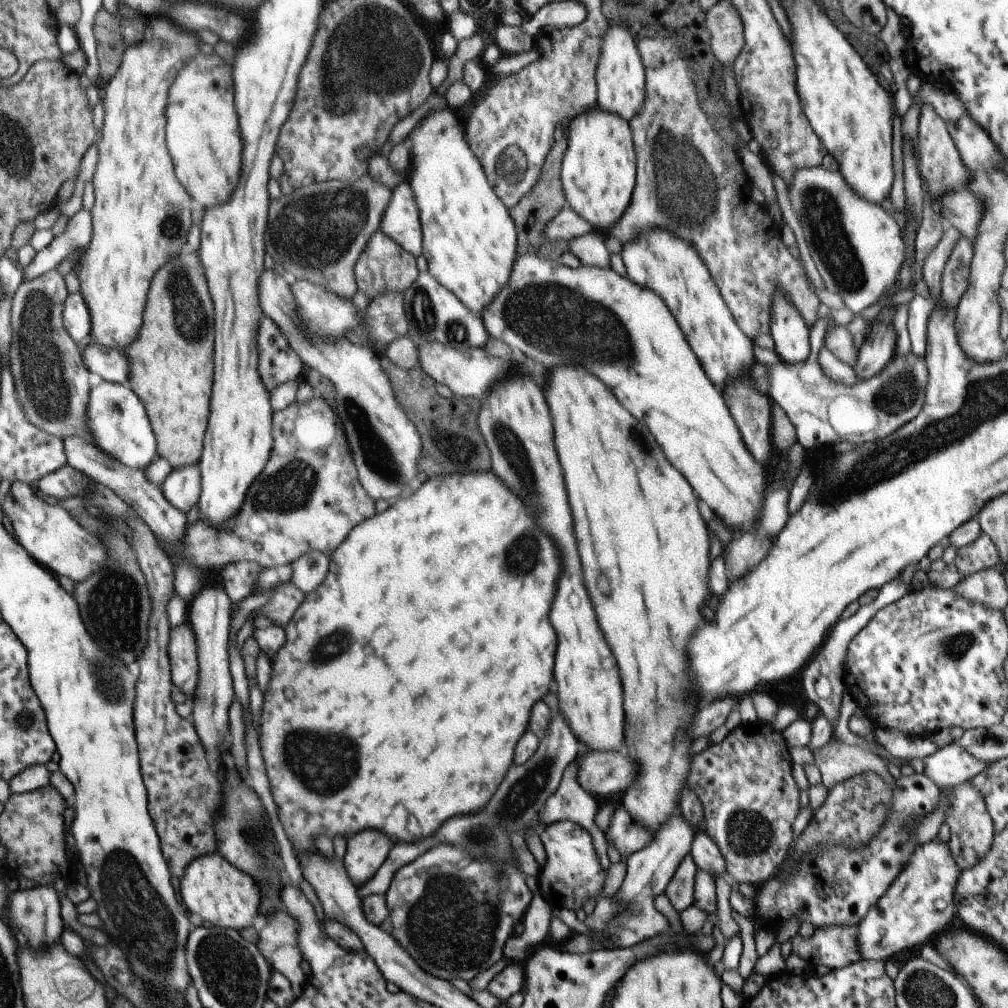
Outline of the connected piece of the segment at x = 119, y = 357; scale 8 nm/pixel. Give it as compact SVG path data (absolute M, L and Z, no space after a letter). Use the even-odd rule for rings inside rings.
M90 344L81 350L81 355L89 372L110 382L128 384L128 362L124 358L124 352Z

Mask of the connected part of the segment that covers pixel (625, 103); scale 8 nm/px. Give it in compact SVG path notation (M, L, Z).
M626 24L609 25L601 40L597 64L598 106L628 122L645 101L645 68L637 44L634 32L630 32Z

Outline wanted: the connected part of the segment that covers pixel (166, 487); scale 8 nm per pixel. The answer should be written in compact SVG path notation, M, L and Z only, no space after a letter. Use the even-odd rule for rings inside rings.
M198 464L173 469L161 484L168 502L184 514L199 502L201 472Z

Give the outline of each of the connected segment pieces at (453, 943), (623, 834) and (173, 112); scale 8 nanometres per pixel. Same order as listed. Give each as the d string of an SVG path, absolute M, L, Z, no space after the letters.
M440 844L400 868L393 876L384 895L394 926L392 934L423 971L448 982L453 978L470 982L482 970L488 970L502 958L502 948L514 934L515 926L522 922L534 896L514 860L504 868L504 872L494 872L494 868L495 865L474 862L460 848Z
M620 806L614 810L610 828L606 830L606 843L622 856L630 856L650 844L650 836L638 824L630 822L630 814Z
M218 54L196 56L196 60L190 58L169 90L168 112L165 112L168 116L168 124L165 124L168 150L180 184L184 184L190 198L199 202L204 209L227 203L237 187L237 181L241 179L243 140L234 104L235 86L230 68Z

